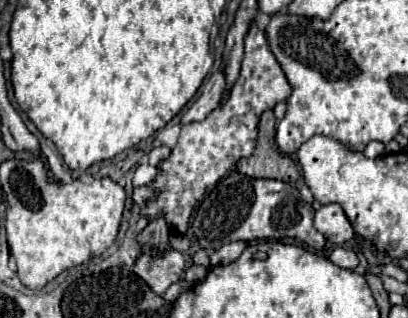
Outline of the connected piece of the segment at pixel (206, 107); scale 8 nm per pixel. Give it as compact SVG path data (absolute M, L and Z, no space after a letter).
M220 69L218 73L212 73L210 79L202 85L200 97L186 111L186 115L182 117L182 123L202 121L208 113L212 113L216 107L220 107L224 95L226 95L226 73L222 73L222 69Z

